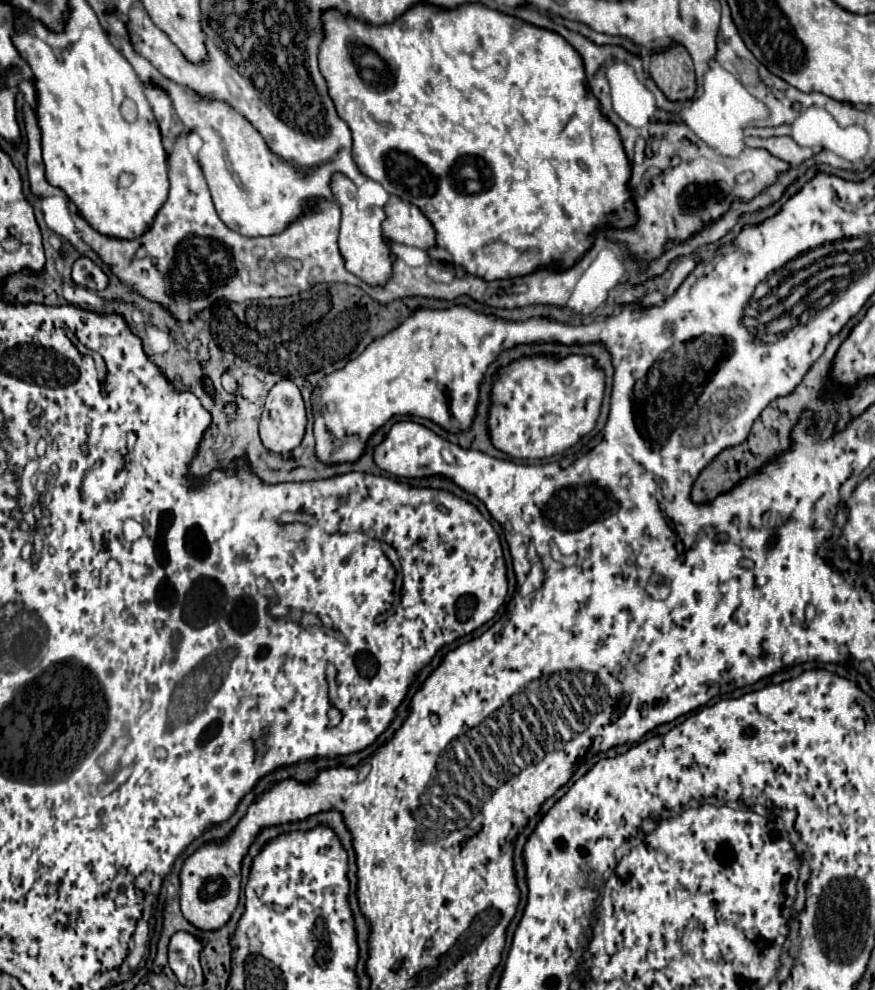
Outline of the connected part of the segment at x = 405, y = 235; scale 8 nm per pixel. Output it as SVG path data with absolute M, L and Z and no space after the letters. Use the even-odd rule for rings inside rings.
M391 195L383 211L387 217L381 227L387 239L393 239L409 247L421 247L421 249L429 249L435 245L433 225L419 211L417 205L405 203L397 195Z

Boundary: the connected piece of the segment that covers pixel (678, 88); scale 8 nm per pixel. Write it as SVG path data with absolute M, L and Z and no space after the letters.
M671 45L649 57L649 73L657 87L671 99L691 99L695 93L695 69L681 45Z

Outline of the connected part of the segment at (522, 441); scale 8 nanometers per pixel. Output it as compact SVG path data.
M553 355L519 357L493 375L487 415L489 439L493 447L507 453L511 459L536 461L563 453L595 427L603 401L603 391L605 373L589 355L567 355L563 359L555 359Z

